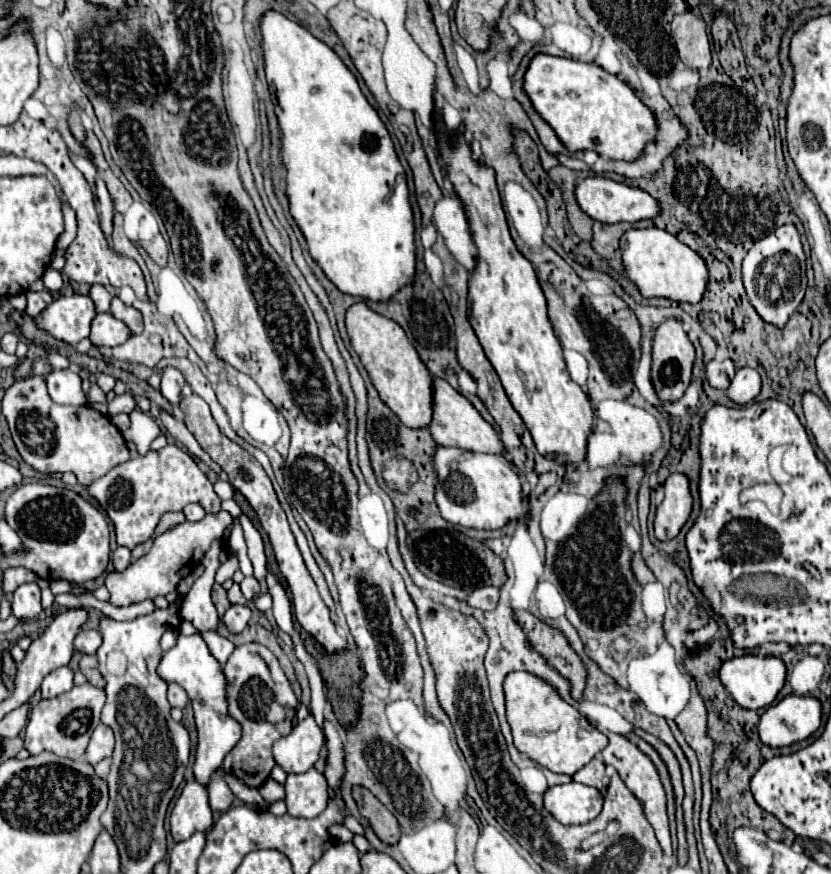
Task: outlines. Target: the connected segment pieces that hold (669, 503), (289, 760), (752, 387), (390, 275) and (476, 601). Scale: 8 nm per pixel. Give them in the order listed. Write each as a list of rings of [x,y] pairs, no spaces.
[[[671,474],[665,482],[665,498],[657,506],[655,536],[659,540],[671,540],[679,534],[693,510],[693,496],[685,474]]]
[[[309,712],[305,720],[297,722],[289,736],[277,740],[273,744],[275,762],[287,774],[301,774],[315,766],[319,760],[319,752],[325,744],[323,728],[315,722],[313,714]]]
[[[739,368],[731,386],[727,388],[727,396],[735,404],[749,404],[761,392],[761,376],[753,368]]]
[[[267,12],[261,20],[261,32],[263,32],[263,58],[265,58],[265,72],[267,72],[267,82],[269,86],[275,88],[275,112],[279,118],[279,128],[283,132],[281,138],[281,156],[283,164],[287,168],[287,196],[289,196],[289,210],[295,222],[299,224],[311,258],[321,266],[325,276],[343,292],[349,296],[359,296],[363,300],[371,302],[389,302],[403,286],[413,284],[415,280],[415,224],[413,224],[413,210],[409,204],[409,188],[405,180],[405,170],[395,154],[393,140],[381,122],[377,110],[367,102],[363,96],[357,78],[351,74],[351,70],[341,62],[341,58],[321,40],[317,40],[311,32],[305,32],[297,22],[281,16],[279,12]]]
[[[485,586],[485,588],[477,588],[469,594],[467,604],[473,608],[481,608],[481,610],[493,610],[499,602],[499,590],[493,586]]]

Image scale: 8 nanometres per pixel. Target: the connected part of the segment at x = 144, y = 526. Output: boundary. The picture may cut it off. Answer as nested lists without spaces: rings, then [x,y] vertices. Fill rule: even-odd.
[[[167,444],[161,450],[149,450],[145,456],[137,456],[115,466],[101,480],[87,486],[87,490],[113,520],[117,544],[127,548],[151,538],[161,514],[167,510],[183,510],[189,502],[199,502],[205,512],[221,510],[221,500],[205,472],[185,450],[175,444]]]

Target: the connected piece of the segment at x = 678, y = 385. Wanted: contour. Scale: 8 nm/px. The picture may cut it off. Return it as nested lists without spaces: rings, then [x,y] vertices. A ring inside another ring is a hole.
[[[675,318],[663,320],[657,328],[653,342],[653,388],[663,402],[675,402],[685,394],[691,382],[693,362],[695,362],[695,346],[687,338],[681,322]]]

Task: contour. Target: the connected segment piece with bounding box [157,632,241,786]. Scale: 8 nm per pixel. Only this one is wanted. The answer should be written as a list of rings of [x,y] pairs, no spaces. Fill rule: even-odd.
[[[197,632],[191,636],[179,634],[177,644],[163,654],[157,672],[165,682],[177,682],[179,686],[183,686],[191,702],[195,704],[195,724],[197,724],[199,742],[197,742],[193,772],[195,772],[197,782],[207,786],[211,774],[217,768],[221,768],[225,754],[241,740],[241,724],[229,714],[227,676],[223,672],[223,666],[209,652],[203,636]]]

